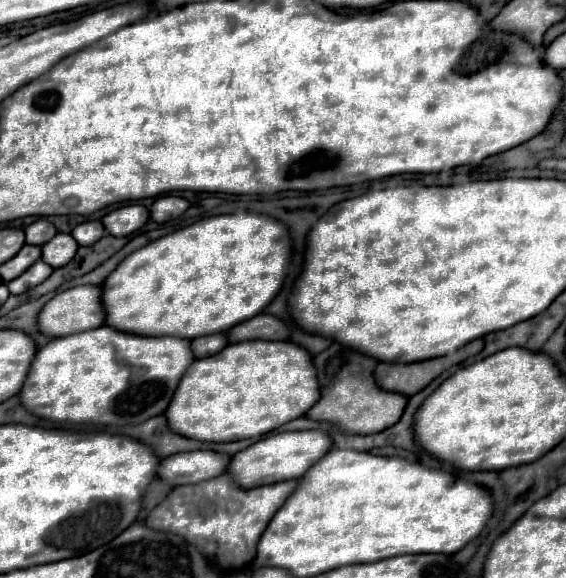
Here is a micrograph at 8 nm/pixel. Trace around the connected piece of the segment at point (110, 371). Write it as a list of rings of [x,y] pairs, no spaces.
[[[101,326],[53,338],[37,350],[17,396],[29,414],[49,422],[101,426],[141,424],[165,412],[193,360],[189,340],[173,336],[145,338]]]

